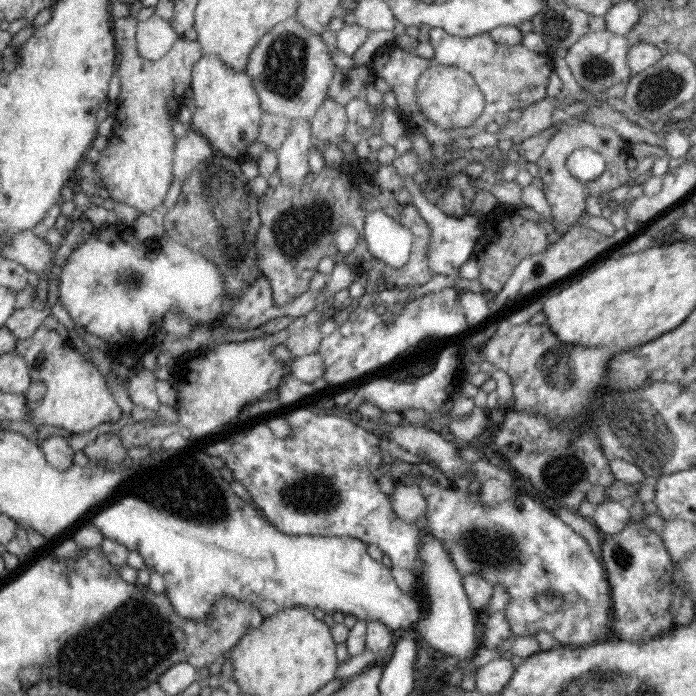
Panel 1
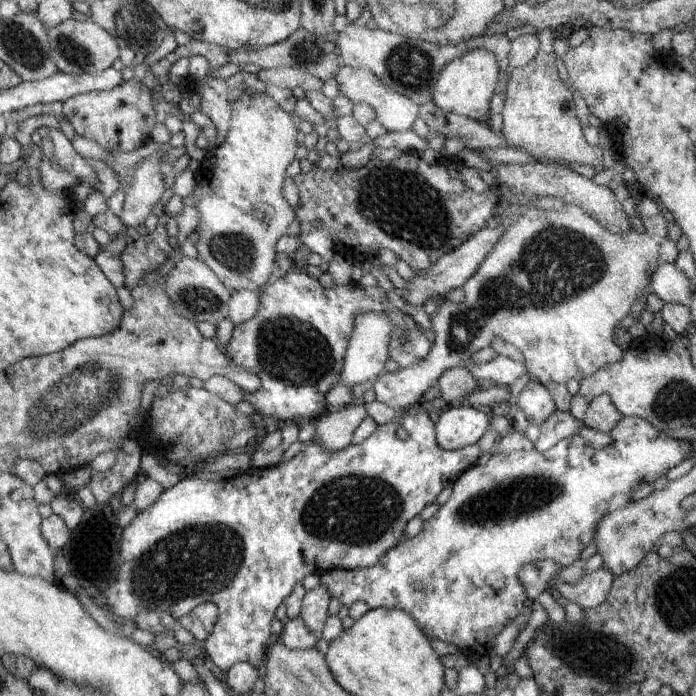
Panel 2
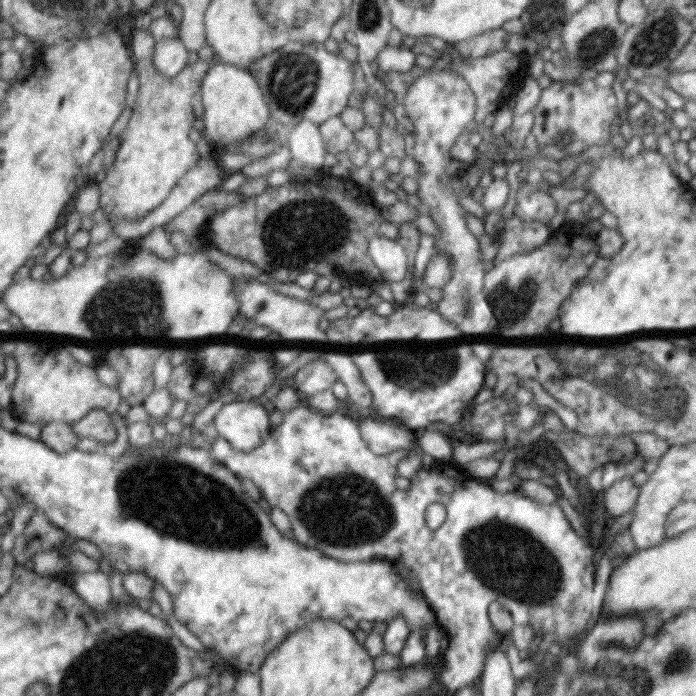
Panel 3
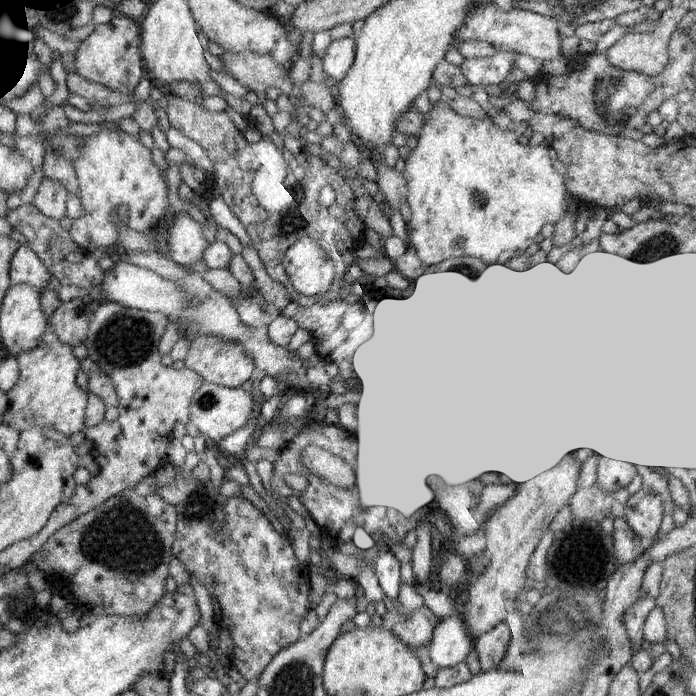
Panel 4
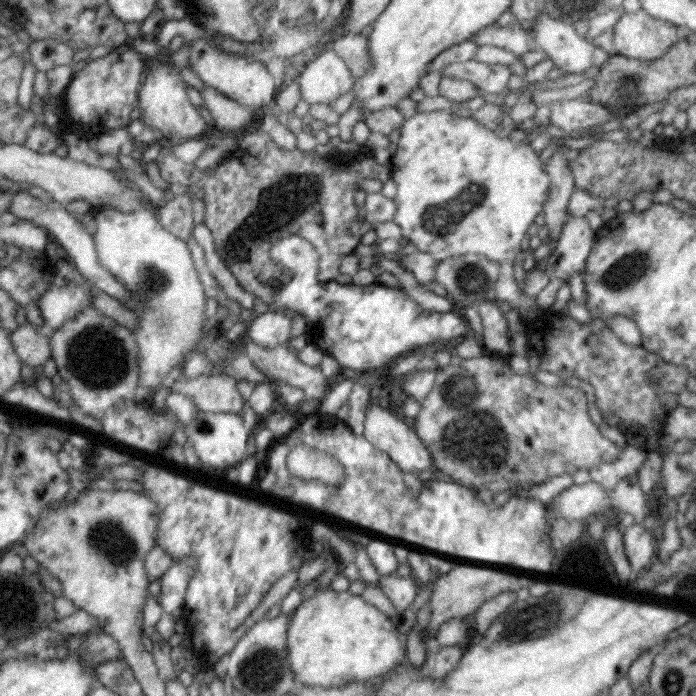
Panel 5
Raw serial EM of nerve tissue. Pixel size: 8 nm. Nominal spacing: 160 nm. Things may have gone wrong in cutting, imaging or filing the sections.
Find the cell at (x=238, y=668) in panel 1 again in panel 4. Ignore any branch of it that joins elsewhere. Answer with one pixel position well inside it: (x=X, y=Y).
(x=373, y=666)

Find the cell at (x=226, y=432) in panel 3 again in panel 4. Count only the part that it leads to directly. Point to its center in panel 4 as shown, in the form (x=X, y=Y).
(x=218, y=412)

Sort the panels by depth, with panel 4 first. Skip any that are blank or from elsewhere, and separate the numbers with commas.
4, 5, 2, 3, 1

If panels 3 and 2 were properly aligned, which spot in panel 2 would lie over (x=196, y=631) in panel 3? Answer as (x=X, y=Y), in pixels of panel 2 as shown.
(x=507, y=610)

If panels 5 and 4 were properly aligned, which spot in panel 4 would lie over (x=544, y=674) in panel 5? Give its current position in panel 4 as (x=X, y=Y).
(x=539, y=682)

